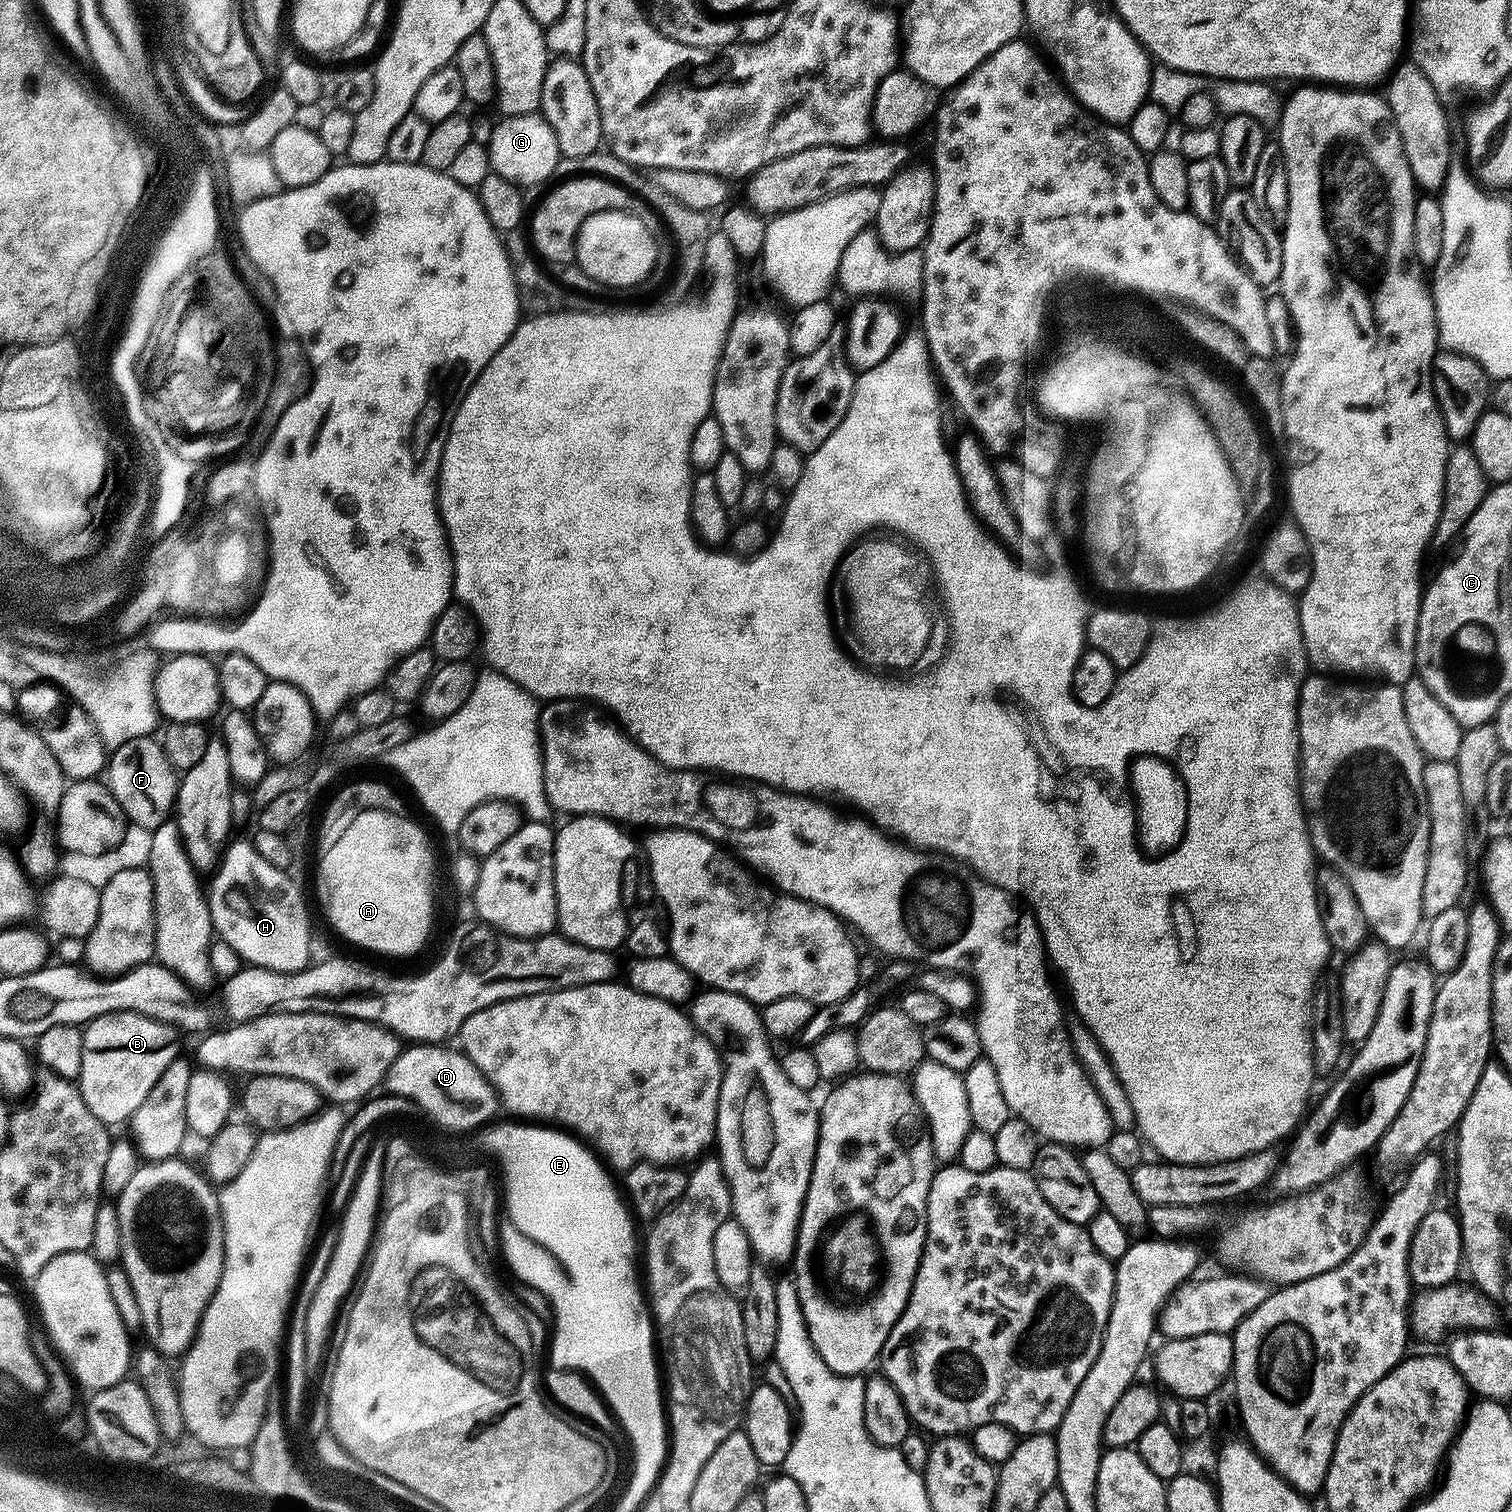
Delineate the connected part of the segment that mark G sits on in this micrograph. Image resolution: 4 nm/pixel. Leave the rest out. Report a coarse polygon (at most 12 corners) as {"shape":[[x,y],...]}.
{"shape":[[543,115],[504,116],[486,143],[489,164],[517,186],[562,164]]}

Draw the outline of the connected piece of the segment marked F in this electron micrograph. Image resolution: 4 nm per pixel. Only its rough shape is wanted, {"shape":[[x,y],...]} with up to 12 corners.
{"shape":[[151,735],[110,752],[106,783],[133,825],[169,823],[178,772]]}

